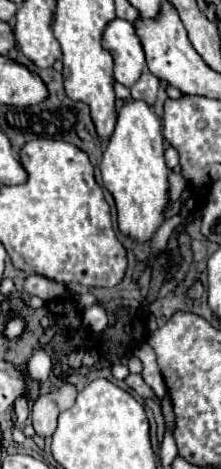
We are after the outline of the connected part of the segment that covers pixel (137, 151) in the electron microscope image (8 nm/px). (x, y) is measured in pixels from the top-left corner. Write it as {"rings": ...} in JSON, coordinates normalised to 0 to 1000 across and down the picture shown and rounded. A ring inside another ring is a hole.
{"rings":[[[584,211],[529,237],[529,262],[466,326],[457,373],[475,399],[520,424],[538,488],[620,518],[683,514],[710,484],[729,484],[747,471],[765,360],[738,339],[729,254],[656,215]]]}

